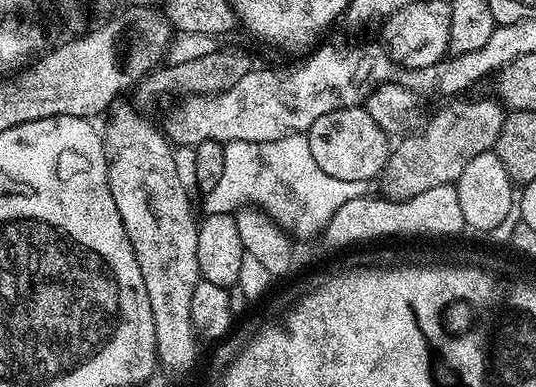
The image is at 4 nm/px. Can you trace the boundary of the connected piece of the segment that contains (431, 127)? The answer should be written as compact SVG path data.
M455 98L450 102L444 103L447 104L443 109L440 110L439 113L436 114L435 117L428 119L426 124L422 127L422 130L416 131L414 134L407 134L402 137L398 142L399 145L394 145L393 151L387 157L387 167L383 169L381 173L381 181L383 180L383 188L382 190L388 197L394 198L396 200L407 200L413 195L422 194L425 190L430 190L437 186L445 186L446 184L454 185L462 170L465 169L465 166L469 164L479 154L482 152L492 151L495 147L495 143L497 142L497 138L501 134L501 126L503 125L503 117L505 115L505 108L502 103L498 99L490 98L491 100L463 100L467 98Z

